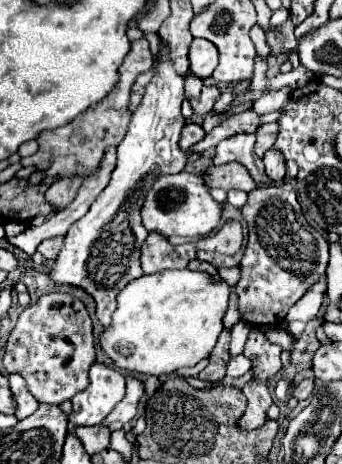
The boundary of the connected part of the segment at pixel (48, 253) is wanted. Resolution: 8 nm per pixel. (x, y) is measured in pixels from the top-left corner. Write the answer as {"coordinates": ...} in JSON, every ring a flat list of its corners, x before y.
{"coordinates":[[56,236,56,238,48,238,48,240,44,240,44,242,38,246,38,252,40,252,46,260,54,260,56,254,60,252,62,240,64,240,64,238,60,238,60,236]]}

